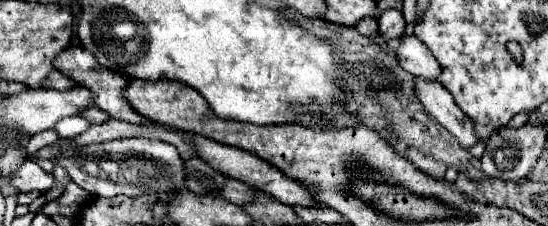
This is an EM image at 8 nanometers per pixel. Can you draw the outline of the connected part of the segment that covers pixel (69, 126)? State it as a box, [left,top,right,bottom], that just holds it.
[54,115,91,138]

